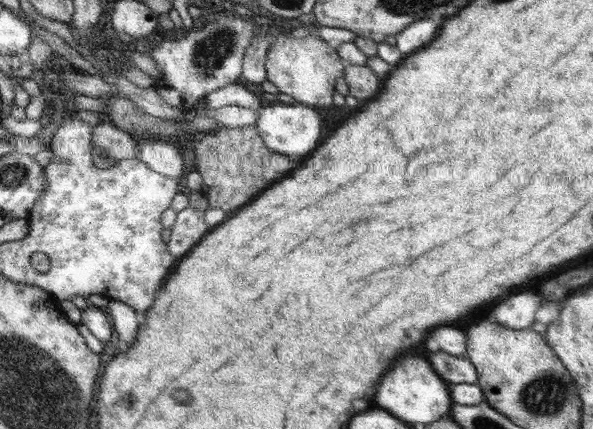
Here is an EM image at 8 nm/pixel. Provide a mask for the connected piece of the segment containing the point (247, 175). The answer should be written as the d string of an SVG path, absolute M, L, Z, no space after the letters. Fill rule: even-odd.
M256 124L245 128L227 128L221 126L206 132L203 139L196 142L196 171L203 178L200 193L209 202L208 208L221 208L227 214L247 204L251 198L271 188L275 182L285 178L293 164L289 156L277 154L262 138Z

